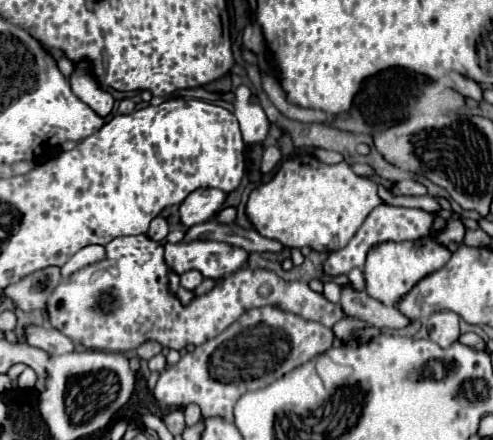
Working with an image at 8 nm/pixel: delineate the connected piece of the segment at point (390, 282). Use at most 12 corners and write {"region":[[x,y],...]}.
{"region":[[431,237],[381,243],[367,255],[365,291],[399,301],[449,261]]}

